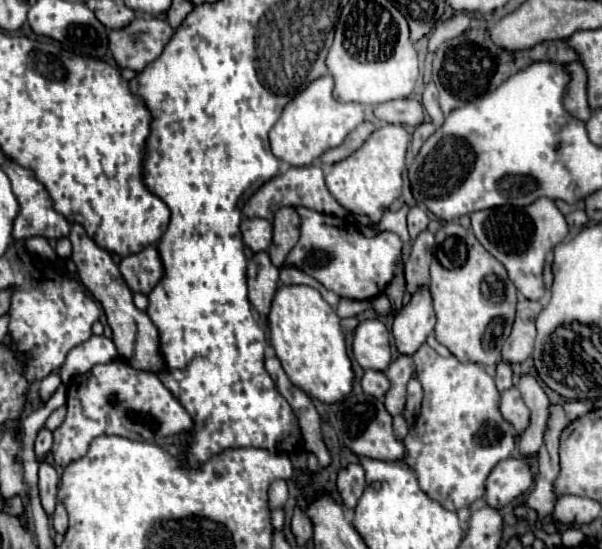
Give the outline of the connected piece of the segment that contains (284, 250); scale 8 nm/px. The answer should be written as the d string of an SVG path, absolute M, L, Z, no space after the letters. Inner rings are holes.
M281 207L273 221L273 243L269 247L269 257L275 267L281 267L287 253L295 247L299 239L299 217L293 207Z

